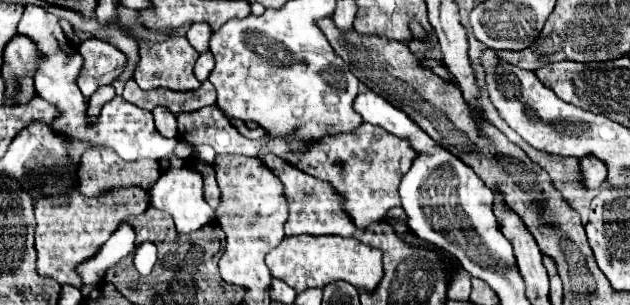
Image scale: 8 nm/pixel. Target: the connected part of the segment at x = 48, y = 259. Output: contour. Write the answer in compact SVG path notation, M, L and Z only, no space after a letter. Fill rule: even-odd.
M120 188L120 190L112 190L100 198L88 198L82 196L78 190L66 194L66 196L58 196L58 198L40 198L34 202L34 210L36 210L36 252L38 252L38 272L42 276L52 276L54 280L58 280L60 284L72 284L78 288L78 276L74 274L74 266L80 264L82 260L94 256L94 252L98 252L98 248L108 240L110 232L114 232L114 228L120 226L120 222L128 216L136 216L146 212L148 208L148 192L140 190L140 188Z

